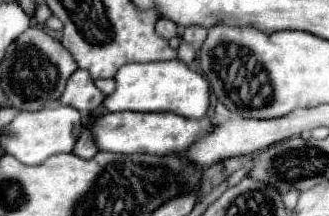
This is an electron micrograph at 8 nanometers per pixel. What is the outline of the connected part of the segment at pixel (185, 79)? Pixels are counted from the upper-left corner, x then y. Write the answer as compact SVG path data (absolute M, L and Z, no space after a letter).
M179 59L125 65L121 67L121 71L117 71L115 81L115 93L111 93L103 103L107 111L173 111L189 119L207 115L209 83L203 75L199 75Z

